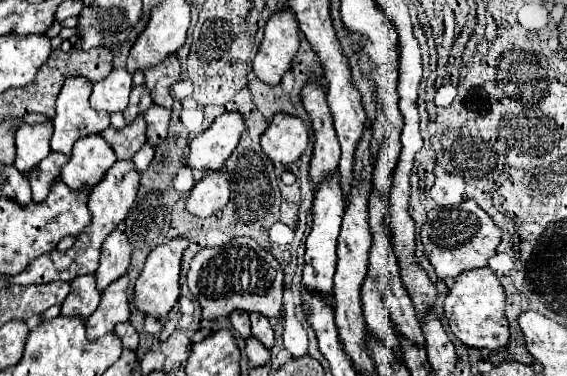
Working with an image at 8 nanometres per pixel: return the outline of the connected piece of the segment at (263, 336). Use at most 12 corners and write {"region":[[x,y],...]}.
{"region":[[250,313],[254,337],[270,349],[274,331],[260,313]]}

